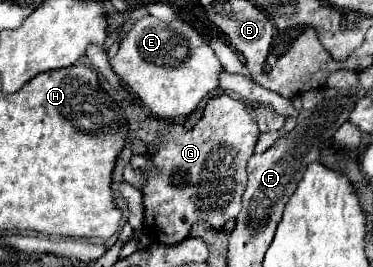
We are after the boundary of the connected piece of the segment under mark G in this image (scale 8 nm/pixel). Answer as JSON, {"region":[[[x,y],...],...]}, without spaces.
{"region":[[[228,95],[212,97],[202,119],[192,127],[174,127],[154,139],[158,151],[150,155],[158,171],[140,171],[148,183],[144,193],[144,231],[164,245],[174,245],[190,235],[198,219],[222,229],[228,219],[238,217],[240,199],[246,189],[246,161],[258,141],[258,125],[248,115],[246,105]]]}

